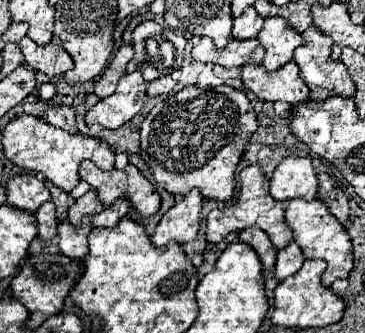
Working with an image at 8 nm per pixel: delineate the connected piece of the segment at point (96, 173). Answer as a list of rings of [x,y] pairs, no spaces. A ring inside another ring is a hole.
[[[84,160],[80,164],[80,178],[98,192],[104,206],[110,206],[116,198],[128,198],[142,216],[152,216],[160,210],[160,194],[132,164],[122,170],[100,170],[94,162]]]

